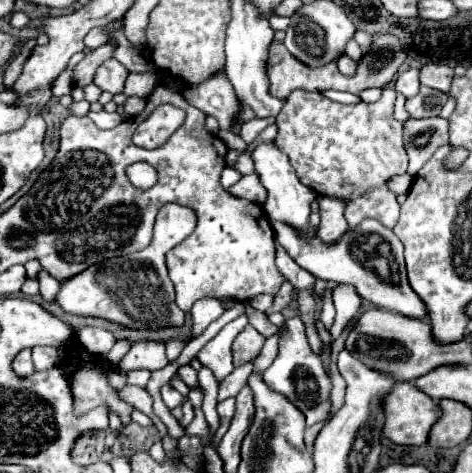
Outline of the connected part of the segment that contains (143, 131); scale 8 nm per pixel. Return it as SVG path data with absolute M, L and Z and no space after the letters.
M171 104L159 106L133 134L133 142L141 148L159 148L167 142L167 138L183 124L185 112L179 108L171 108Z

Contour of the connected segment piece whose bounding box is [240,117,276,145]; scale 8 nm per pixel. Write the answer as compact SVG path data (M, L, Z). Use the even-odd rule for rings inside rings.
M255 117L242 125L240 136L247 142L247 145L250 145L267 126L275 124L275 122L275 117Z

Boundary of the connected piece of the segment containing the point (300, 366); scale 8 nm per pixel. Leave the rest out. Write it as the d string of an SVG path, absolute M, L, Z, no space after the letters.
M293 316L291 320L283 322L283 328L279 330L279 354L275 362L263 372L263 382L283 396L287 396L289 402L293 402L307 418L307 426L313 426L315 422L321 422L327 418L331 400L331 378L323 366L323 362L313 354L313 350L307 344L305 326L299 320L299 316Z

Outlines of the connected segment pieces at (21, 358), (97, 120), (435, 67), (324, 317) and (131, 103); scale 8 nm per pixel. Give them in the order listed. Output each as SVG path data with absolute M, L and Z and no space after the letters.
M25 348L17 354L17 358L13 360L13 370L19 376L29 376L33 374L33 364L31 364L31 348Z
M105 110L89 112L88 117L101 129L114 128L122 122L121 116L117 112L109 113Z
M428 62L421 68L421 84L427 88L449 92L451 80L453 80L453 70L445 64Z
M325 290L321 299L323 301L323 306L318 319L324 324L325 328L329 331L334 322L336 314L332 301L332 290Z
M128 97L125 104L125 111L131 116L141 114L146 106L146 101L137 97Z

